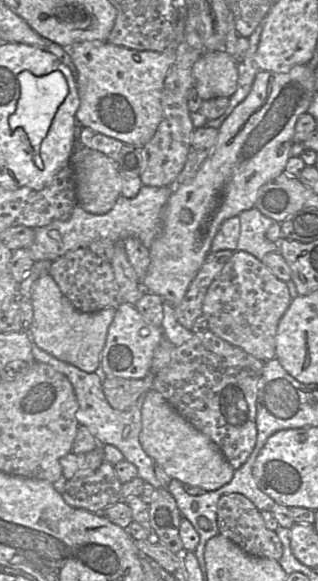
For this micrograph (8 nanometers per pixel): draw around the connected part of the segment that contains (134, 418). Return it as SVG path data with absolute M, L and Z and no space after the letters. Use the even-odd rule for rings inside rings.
M33 341L32 353L37 362L52 366L56 371L65 375L71 382L79 405L76 412L76 418L79 425L86 426L101 446L113 445L118 448L124 455L125 460L137 467L138 477L145 480L145 482L150 483L155 489L161 488L162 485L157 479L154 471L156 463L145 453L139 441L139 435L142 430L142 405L144 403L146 393L142 394L138 398L137 402L128 410L115 410L110 406L105 394L103 393L103 376L101 372L87 373L82 371L76 366L61 361L45 352Z

